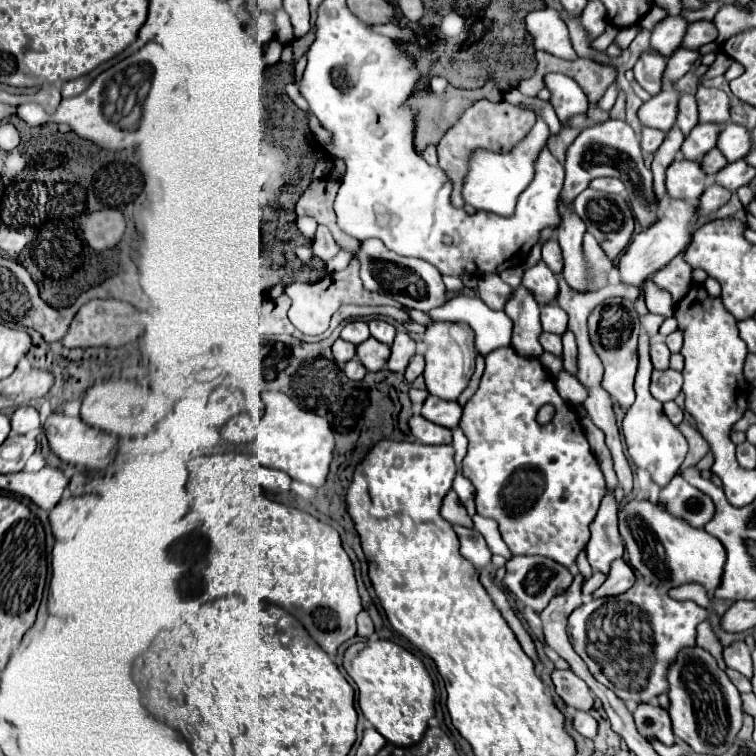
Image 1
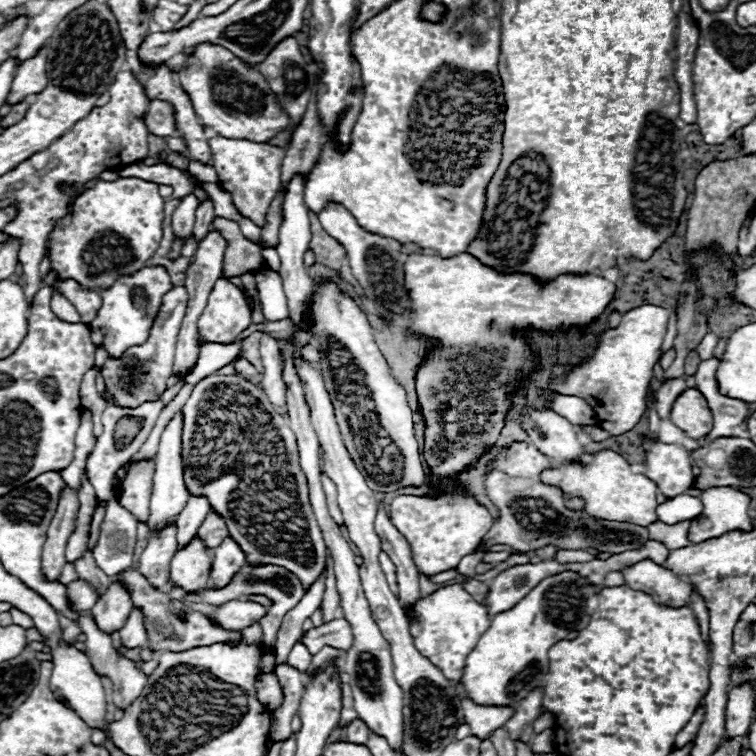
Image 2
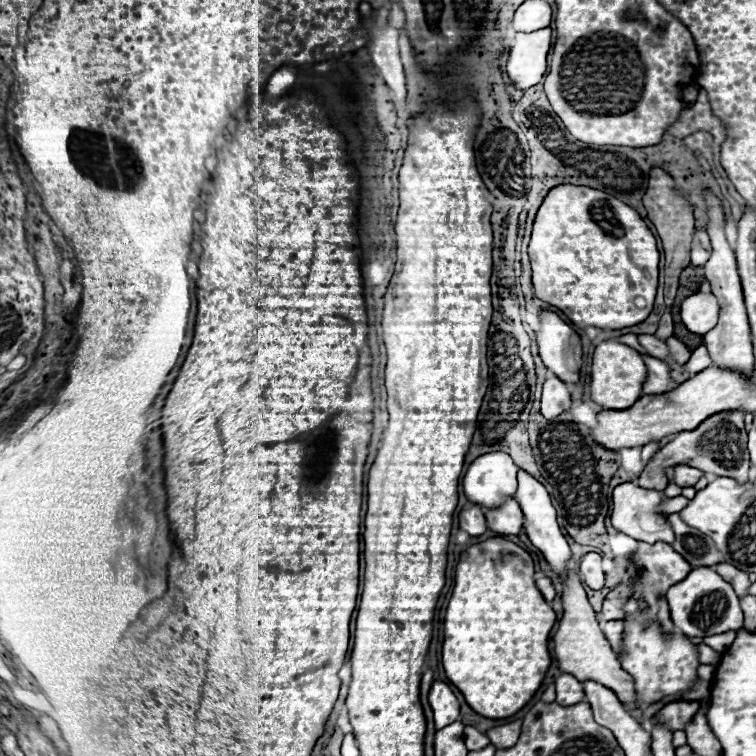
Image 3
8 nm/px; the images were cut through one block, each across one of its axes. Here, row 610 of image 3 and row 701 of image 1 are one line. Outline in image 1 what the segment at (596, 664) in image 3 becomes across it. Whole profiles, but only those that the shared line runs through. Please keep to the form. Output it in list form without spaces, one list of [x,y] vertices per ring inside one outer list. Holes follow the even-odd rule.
[[[554,670],[552,682],[556,686],[556,694],[564,700],[566,706],[586,712],[594,706],[594,698],[590,694],[588,684],[582,678],[578,678],[572,670]]]

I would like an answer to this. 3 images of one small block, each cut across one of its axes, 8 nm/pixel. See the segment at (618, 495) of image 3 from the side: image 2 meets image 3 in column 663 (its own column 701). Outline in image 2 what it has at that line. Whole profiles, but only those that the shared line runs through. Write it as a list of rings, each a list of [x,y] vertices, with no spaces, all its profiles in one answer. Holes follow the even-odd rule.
[[[722,486],[722,488],[708,488],[700,494],[700,500],[702,500],[702,514],[698,518],[692,520],[692,528],[688,528],[688,540],[692,540],[692,544],[698,544],[698,542],[704,542],[708,538],[716,538],[724,532],[730,532],[730,530],[750,530],[750,516],[748,516],[748,504],[750,504],[750,498],[734,488],[728,488],[728,486]]]

